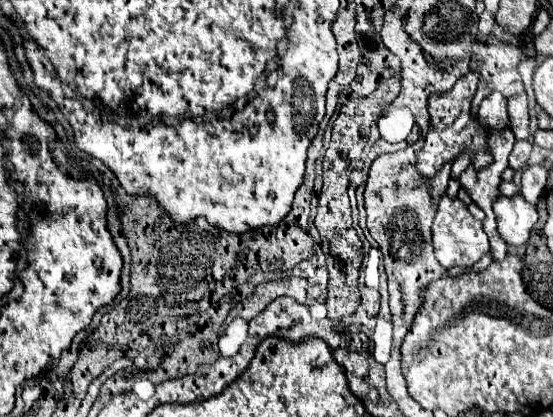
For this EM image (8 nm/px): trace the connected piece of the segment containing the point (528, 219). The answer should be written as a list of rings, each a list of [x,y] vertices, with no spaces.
[[[521,195],[499,197],[493,205],[497,217],[497,233],[507,245],[525,245],[537,223],[537,209]]]

